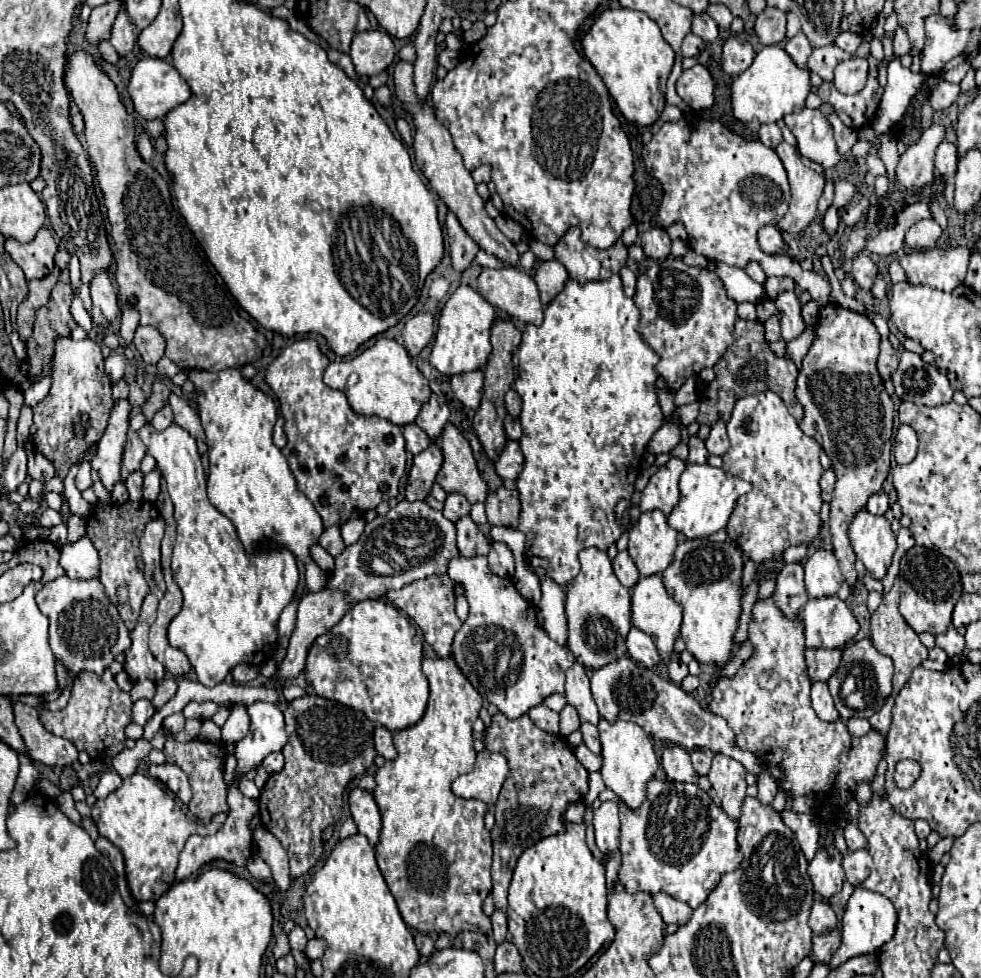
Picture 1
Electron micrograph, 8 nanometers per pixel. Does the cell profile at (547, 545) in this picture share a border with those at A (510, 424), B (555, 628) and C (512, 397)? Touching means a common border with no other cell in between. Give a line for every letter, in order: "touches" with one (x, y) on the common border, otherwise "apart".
A: touches (521, 428)
B: touches (545, 573)
C: touches (521, 400)

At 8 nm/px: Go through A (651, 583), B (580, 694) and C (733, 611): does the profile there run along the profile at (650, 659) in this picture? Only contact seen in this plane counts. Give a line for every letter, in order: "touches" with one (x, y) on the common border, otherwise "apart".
A: touches (653, 642)
B: apart
C: apart

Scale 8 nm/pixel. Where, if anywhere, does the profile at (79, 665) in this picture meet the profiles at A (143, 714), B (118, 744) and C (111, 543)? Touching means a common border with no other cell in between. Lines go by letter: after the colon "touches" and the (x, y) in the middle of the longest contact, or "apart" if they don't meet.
A: apart
B: touches (90, 671)
C: touches (113, 604)

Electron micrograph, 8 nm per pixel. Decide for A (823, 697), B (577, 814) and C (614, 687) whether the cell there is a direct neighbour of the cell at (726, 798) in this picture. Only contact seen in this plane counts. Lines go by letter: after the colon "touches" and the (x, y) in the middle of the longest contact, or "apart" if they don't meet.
A: apart
B: apart
C: touches (732, 758)

